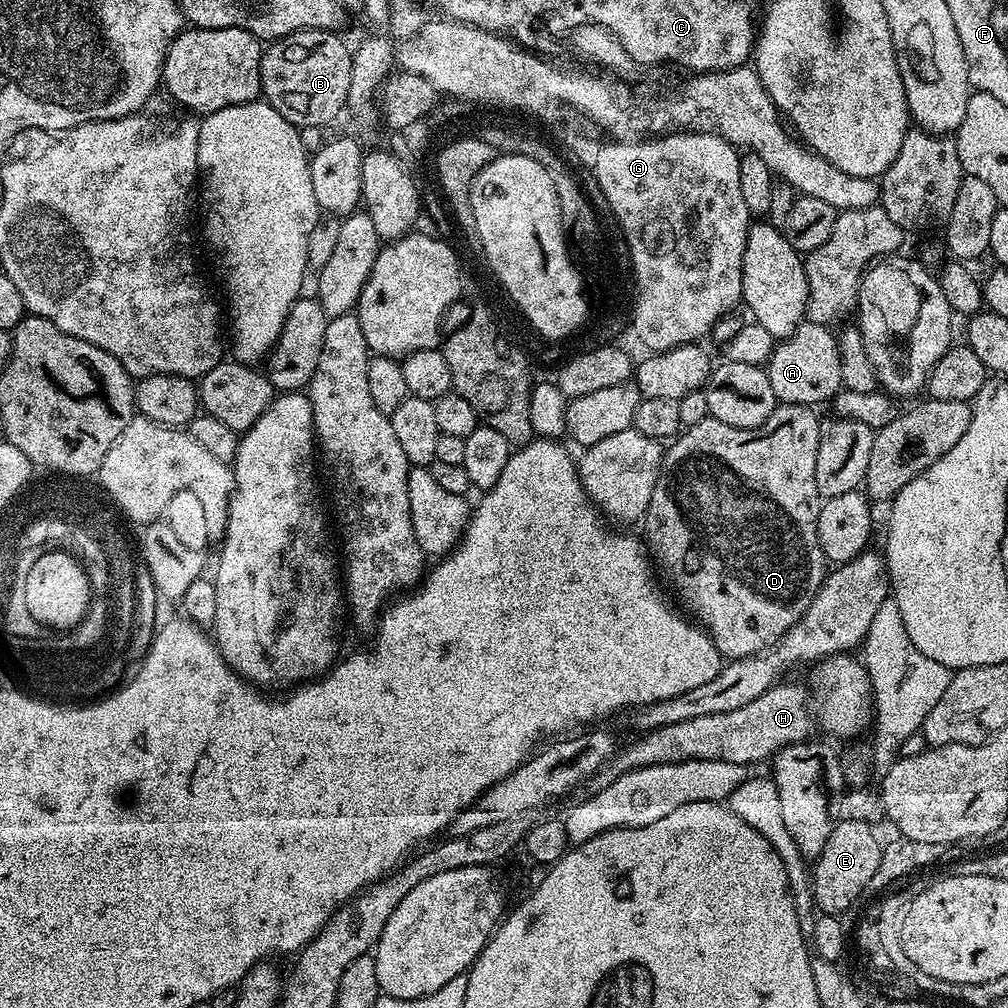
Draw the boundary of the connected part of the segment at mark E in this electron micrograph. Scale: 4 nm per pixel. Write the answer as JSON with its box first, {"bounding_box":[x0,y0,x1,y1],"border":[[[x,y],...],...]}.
{"bounding_box":[810,821,882,914],"border":[[[866,821],[833,823],[830,838],[826,838],[826,846],[822,846],[822,854],[815,857],[810,872],[816,907],[821,913],[844,914],[860,895],[867,893],[870,878],[874,878],[874,870],[878,870],[882,847],[882,840],[872,832],[875,832],[873,825]]]}

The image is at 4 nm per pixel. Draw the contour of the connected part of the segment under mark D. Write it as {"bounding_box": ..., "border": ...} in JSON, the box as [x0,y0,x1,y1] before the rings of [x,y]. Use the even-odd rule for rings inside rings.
{"bounding_box":[642,403,826,660],"border":[[[777,403],[770,418],[766,418],[766,422],[762,422],[762,426],[757,428],[726,426],[726,422],[718,422],[714,417],[707,415],[696,425],[685,427],[667,445],[666,451],[663,453],[660,473],[654,482],[654,490],[650,494],[650,506],[642,517],[646,548],[655,567],[659,571],[660,568],[664,571],[664,576],[672,583],[673,590],[684,599],[685,606],[693,612],[691,615],[694,617],[695,623],[707,632],[721,657],[728,660],[741,660],[747,656],[756,656],[777,644],[800,621],[802,614],[806,614],[814,594],[818,594],[824,581],[826,557],[820,548],[820,539],[818,538],[818,518],[820,517],[822,497],[818,490],[818,482],[814,482],[814,466],[818,458],[822,420],[812,412],[815,411],[807,404]]]}

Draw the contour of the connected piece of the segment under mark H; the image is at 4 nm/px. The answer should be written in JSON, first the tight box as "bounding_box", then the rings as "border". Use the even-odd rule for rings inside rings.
{"bounding_box":[610,682,814,776],"border":[[[778,682],[768,688],[754,702],[746,702],[738,710],[722,714],[706,714],[686,722],[645,731],[633,744],[619,749],[610,761],[611,775],[621,776],[635,768],[669,764],[679,760],[721,760],[751,766],[759,760],[771,761],[772,757],[788,744],[802,744],[814,730],[814,716],[805,689],[796,684]]]}

